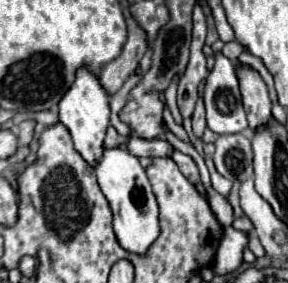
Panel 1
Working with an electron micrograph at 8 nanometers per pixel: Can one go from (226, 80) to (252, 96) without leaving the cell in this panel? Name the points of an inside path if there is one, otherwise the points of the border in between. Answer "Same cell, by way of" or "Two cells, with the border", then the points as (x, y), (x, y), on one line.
Two cells, with the border (234, 65), (234, 71), (236, 72), (237, 78), (239, 79), (239, 88), (240, 93), (242, 94), (242, 103), (249, 123), (249, 132)

